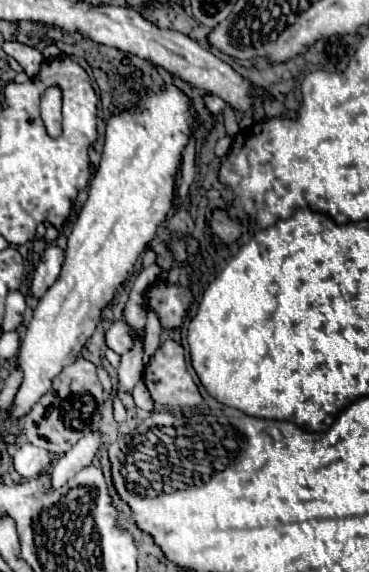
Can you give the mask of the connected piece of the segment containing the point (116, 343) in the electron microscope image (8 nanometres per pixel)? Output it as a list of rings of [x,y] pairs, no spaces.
[[[119,319],[109,327],[105,337],[107,337],[107,347],[113,349],[115,353],[123,355],[125,351],[129,351],[133,347],[137,333],[133,333],[133,329],[125,323],[125,319]]]

